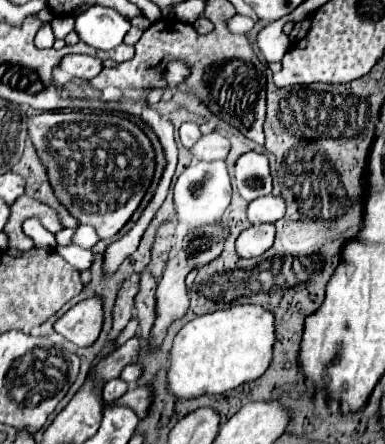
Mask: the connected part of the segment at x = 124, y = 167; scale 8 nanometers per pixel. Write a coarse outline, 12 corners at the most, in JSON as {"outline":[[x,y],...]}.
{"outline":[[41,113],[29,135],[59,201],[115,237],[155,173],[113,113]]}

